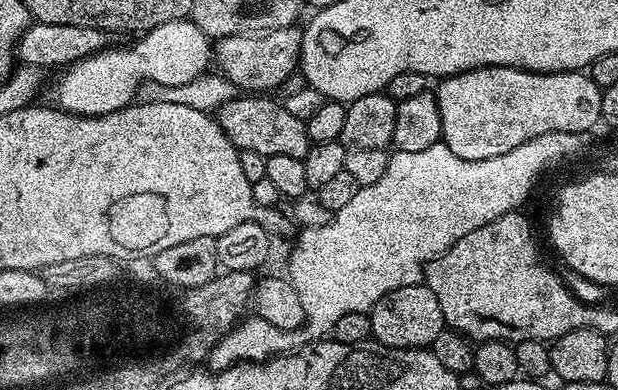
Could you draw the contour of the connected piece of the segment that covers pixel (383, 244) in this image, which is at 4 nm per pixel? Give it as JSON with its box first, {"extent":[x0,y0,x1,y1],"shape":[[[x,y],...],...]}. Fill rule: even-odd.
{"extent":[208,131,583,373],"shape":[[[552,131],[548,135],[540,135],[536,139],[528,139],[528,143],[520,143],[520,147],[516,147],[512,151],[508,151],[508,155],[496,155],[496,159],[480,159],[479,161],[469,161],[468,159],[460,159],[460,155],[452,155],[452,151],[447,145],[436,144],[428,147],[428,151],[412,151],[411,153],[395,152],[391,156],[388,163],[388,171],[384,171],[384,176],[377,183],[371,185],[363,185],[356,191],[356,196],[352,198],[346,206],[340,207],[340,211],[332,214],[330,221],[324,223],[324,227],[312,227],[311,229],[302,229],[297,234],[296,240],[293,242],[294,250],[290,253],[290,273],[288,272],[288,280],[290,284],[296,287],[296,295],[300,295],[300,303],[304,303],[304,311],[306,312],[306,320],[300,329],[292,331],[284,331],[280,327],[272,327],[266,321],[261,319],[243,319],[234,326],[233,329],[227,331],[220,340],[215,341],[208,350],[209,368],[215,373],[224,371],[228,367],[239,364],[243,361],[260,361],[263,362],[269,358],[277,357],[279,353],[292,353],[302,346],[310,344],[312,341],[325,338],[331,332],[336,323],[336,319],[340,319],[344,315],[352,315],[353,313],[369,313],[370,308],[376,303],[380,303],[380,299],[384,299],[384,295],[388,295],[392,291],[396,291],[400,287],[412,287],[413,285],[423,284],[426,265],[432,259],[436,259],[444,251],[448,251],[457,241],[464,239],[464,235],[468,235],[468,231],[476,231],[476,227],[484,227],[484,223],[492,223],[492,219],[500,219],[500,215],[512,213],[523,208],[522,204],[526,201],[526,196],[534,189],[534,180],[542,173],[542,168],[549,161],[554,161],[557,157],[566,157],[569,153],[574,153],[582,145],[583,134],[578,131]]]}

